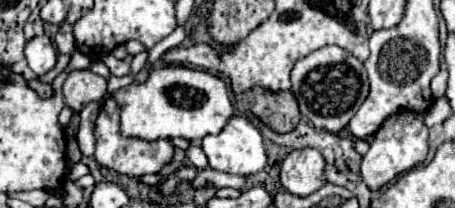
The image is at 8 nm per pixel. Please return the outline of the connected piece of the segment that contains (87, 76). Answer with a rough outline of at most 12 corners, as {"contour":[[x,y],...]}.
{"contour":[[72,71],[64,99],[74,113],[106,95],[106,79]]}

